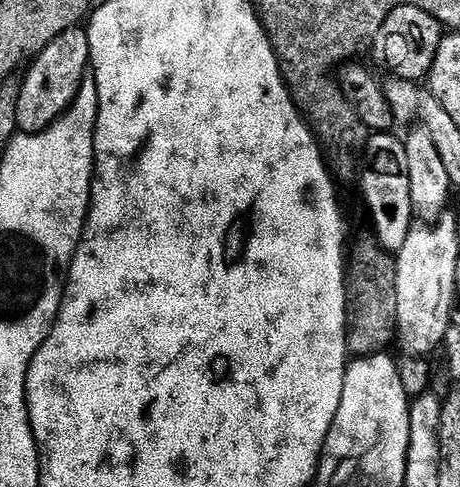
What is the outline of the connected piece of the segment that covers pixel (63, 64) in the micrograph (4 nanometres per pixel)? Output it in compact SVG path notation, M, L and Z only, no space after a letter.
M82 26L65 29L61 37L53 37L53 41L49 41L45 50L36 55L26 68L27 76L21 79L17 101L17 125L22 134L36 135L47 130L70 109L71 103L85 86L83 78L86 75L88 78L90 62L89 37Z

